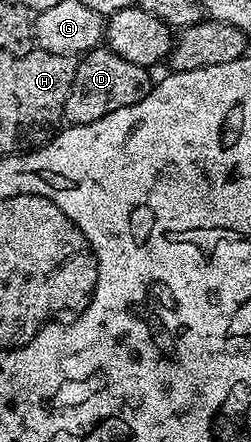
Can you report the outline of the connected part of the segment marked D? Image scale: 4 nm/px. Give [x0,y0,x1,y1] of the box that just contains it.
[64,47,154,125]

